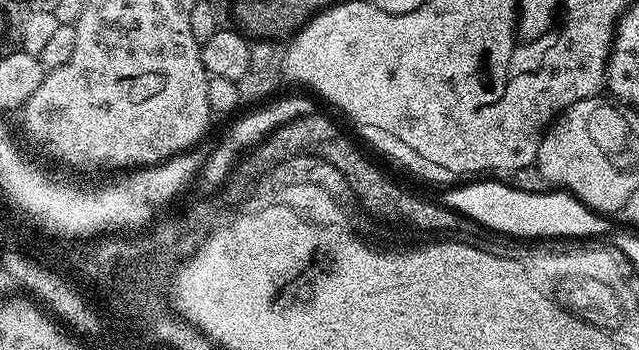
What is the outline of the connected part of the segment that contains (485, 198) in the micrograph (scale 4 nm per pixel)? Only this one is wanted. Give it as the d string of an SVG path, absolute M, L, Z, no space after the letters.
M469 181L461 187L454 186L453 200L447 207L463 215L478 226L517 237L595 237L609 229L606 216L590 210L581 200L565 191L548 191L543 194L523 193L504 182Z

